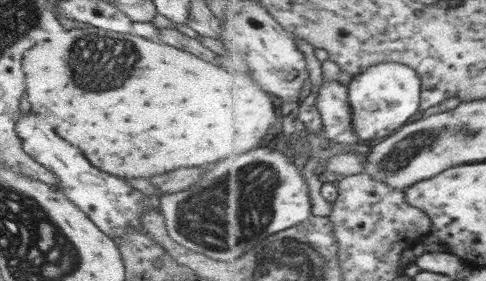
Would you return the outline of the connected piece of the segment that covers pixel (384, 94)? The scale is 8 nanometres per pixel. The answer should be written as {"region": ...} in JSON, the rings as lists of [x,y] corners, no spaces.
{"region":[[[379,63],[357,75],[349,85],[353,104],[353,122],[361,139],[379,139],[392,136],[421,111],[424,79],[420,72],[405,63]]]}

